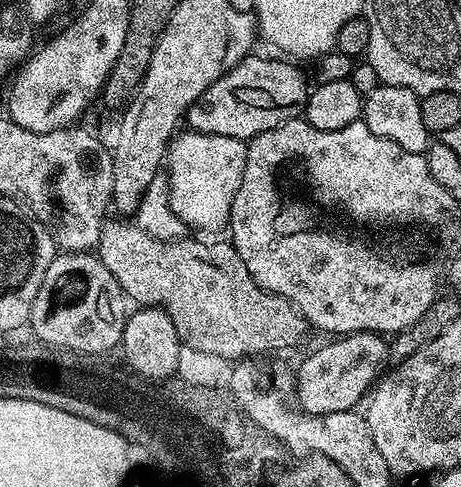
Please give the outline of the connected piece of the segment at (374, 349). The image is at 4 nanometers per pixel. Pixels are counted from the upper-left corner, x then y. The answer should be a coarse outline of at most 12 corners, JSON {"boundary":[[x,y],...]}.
{"boundary":[[379,333],[337,336],[296,370],[306,414],[355,410],[390,361]]}

